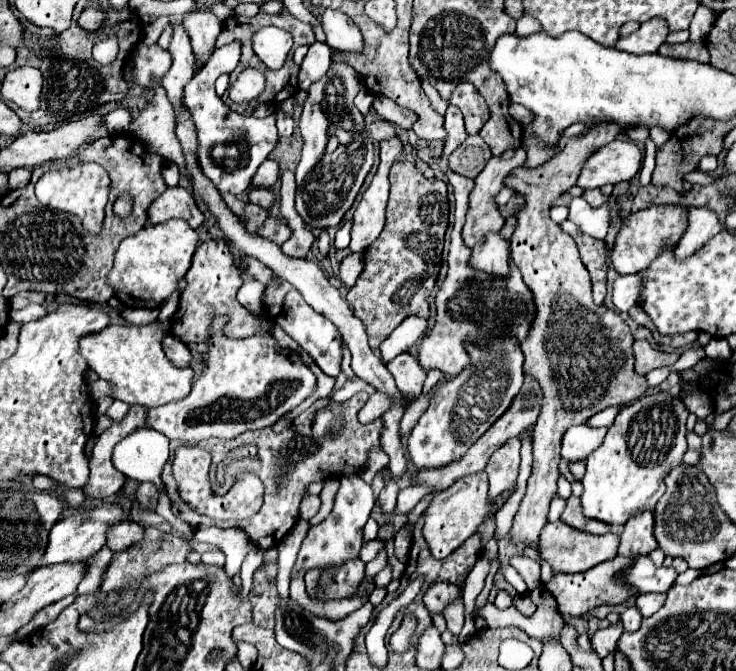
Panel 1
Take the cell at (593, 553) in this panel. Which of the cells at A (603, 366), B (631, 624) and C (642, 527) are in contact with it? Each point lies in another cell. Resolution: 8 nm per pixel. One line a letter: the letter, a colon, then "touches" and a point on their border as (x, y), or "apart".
A: touches (541, 531)
B: apart
C: touches (618, 544)

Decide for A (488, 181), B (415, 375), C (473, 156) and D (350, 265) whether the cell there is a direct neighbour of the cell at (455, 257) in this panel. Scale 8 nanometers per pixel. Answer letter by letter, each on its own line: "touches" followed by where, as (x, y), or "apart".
A: touches (464, 217)
B: touches (419, 365)
C: touches (451, 169)
D: apart

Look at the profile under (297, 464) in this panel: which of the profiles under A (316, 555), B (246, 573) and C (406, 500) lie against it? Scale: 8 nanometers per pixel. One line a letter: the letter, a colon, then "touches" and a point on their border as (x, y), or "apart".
A: touches (348, 474)
B: touches (259, 547)
C: apart

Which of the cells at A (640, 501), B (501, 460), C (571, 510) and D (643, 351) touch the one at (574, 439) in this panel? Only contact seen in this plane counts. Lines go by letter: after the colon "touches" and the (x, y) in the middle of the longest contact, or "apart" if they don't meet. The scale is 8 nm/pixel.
A: touches (599, 445)
B: apart
C: apart
D: apart

